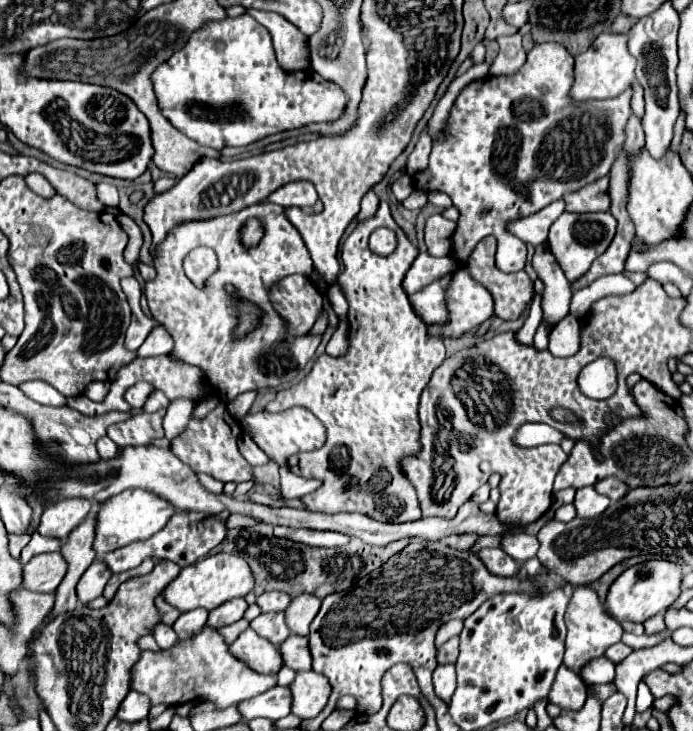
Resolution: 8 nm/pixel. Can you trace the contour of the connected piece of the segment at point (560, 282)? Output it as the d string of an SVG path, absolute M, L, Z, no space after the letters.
M548 244L536 246L536 252L532 256L532 266L538 278L544 282L544 292L542 292L544 320L550 326L556 326L556 322L568 314L572 298L572 290L568 286L570 282L566 280L562 268L556 264L556 258L552 258L552 250L548 248Z

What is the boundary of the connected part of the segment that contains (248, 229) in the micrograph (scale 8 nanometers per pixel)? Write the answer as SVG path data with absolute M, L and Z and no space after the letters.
M249 218L240 230L242 244L250 248L252 244L258 244L263 237L262 223L256 218Z

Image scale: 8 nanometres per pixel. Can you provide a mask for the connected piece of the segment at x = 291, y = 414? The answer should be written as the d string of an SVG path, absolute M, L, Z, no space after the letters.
M288 408L278 414L270 414L270 412L246 414L242 418L242 424L248 428L250 438L266 452L266 456L280 466L286 466L288 458L298 452L320 448L326 436L320 420L316 420L316 416L312 416L312 412L308 412L306 408Z

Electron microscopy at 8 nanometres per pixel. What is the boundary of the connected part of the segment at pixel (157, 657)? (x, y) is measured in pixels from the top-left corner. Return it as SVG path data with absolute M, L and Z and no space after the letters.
M208 624L192 638L178 640L172 648L158 652L142 650L140 660L132 666L130 672L130 688L148 696L152 706L180 706L190 700L206 698L208 702L216 704L216 708L228 708L272 686L276 686L276 676L264 676L246 668L242 660L232 656L224 636L220 636L218 630Z

